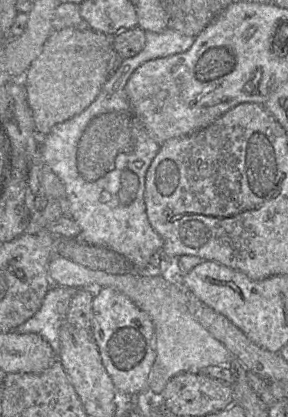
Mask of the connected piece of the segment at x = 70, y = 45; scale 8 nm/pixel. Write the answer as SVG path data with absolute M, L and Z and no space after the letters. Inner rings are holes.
M69 27L52 32L44 43L41 53L23 76L34 129L38 137L46 136L54 125L80 114L96 99L110 76L114 53L117 52L113 48L112 37L91 28Z

